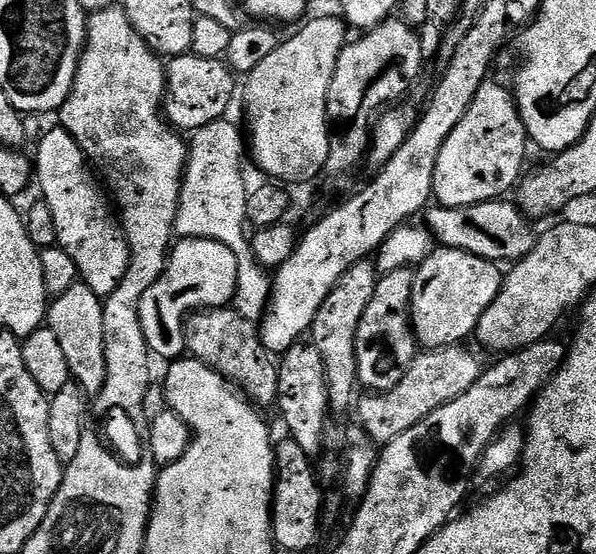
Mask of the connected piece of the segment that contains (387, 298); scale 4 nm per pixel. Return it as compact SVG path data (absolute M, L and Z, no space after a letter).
M407 268L382 275L376 281L373 296L357 324L357 332L355 333L355 377L360 387L368 386L366 388L368 391L382 392L391 389L415 358L417 343L415 331L411 325L411 293L414 283L414 273Z

